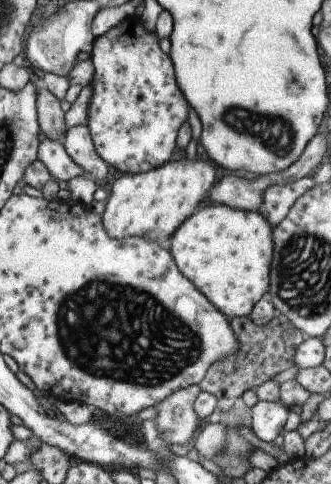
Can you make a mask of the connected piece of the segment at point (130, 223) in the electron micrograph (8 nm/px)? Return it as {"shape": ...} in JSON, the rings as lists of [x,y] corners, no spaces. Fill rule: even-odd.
{"shape":[[[183,160],[168,161],[158,168],[145,173],[128,174],[119,176],[111,184],[111,194],[102,215],[104,229],[109,236],[121,240],[122,238],[138,235],[147,240],[157,242],[164,250],[170,250],[170,237],[176,232],[177,228],[197,210],[197,205],[206,198],[209,190],[214,186],[215,164],[211,160]]]}

